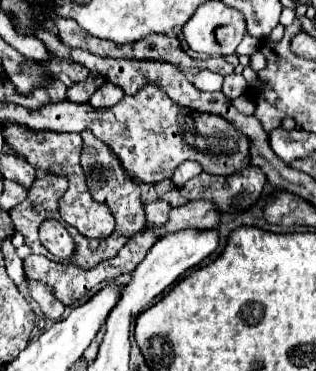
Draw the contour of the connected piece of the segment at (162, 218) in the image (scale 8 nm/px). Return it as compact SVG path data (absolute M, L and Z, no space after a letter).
M149 201L143 205L145 209L145 221L147 225L163 225L169 217L169 211L171 211L171 205L167 201Z

